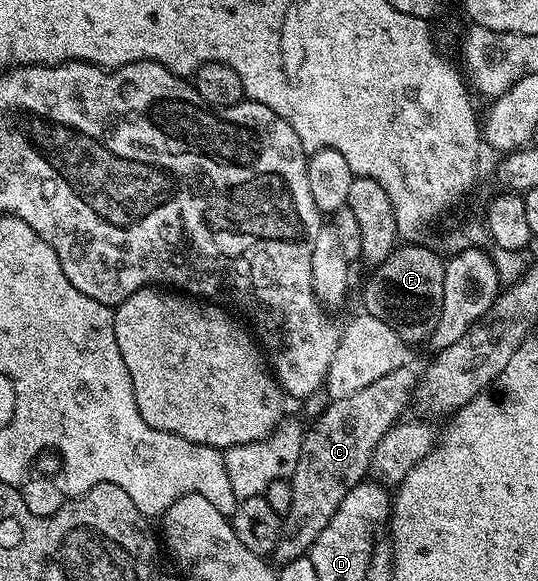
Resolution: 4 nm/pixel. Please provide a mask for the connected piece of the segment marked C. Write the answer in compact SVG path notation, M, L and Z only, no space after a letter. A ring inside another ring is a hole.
M414 361L405 362L397 369L393 369L393 373L385 373L385 377L377 377L373 385L365 385L365 389L357 389L357 393L349 393L349 397L330 400L326 404L328 407L320 413L319 420L312 427L306 428L301 445L301 457L297 457L297 469L289 480L292 487L292 505L289 506L287 515L282 516L281 537L273 552L276 564L282 565L308 554L313 541L321 537L321 529L325 529L333 513L337 513L337 505L345 501L345 493L349 493L349 489L353 489L368 478L371 471L371 454L373 449L377 449L377 441L381 441L381 437L385 437L385 433L389 433L389 429L400 422L402 415L399 414L412 402L420 374L420 364L417 365Z

